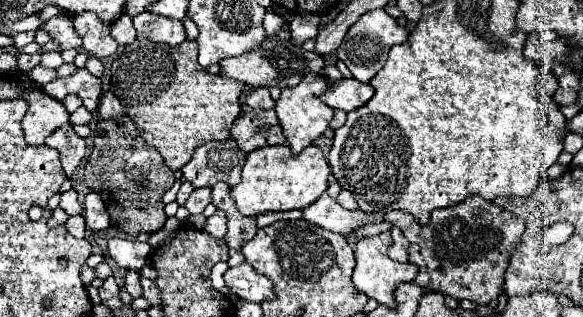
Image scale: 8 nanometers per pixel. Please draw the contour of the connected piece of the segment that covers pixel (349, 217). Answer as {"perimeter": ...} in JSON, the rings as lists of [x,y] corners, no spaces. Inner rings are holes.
{"perimeter":[[[325,193],[313,205],[303,209],[303,219],[313,223],[313,225],[319,225],[319,227],[323,227],[327,231],[349,235],[349,231],[353,231],[353,229],[357,229],[361,225],[379,223],[381,215],[379,213],[365,213],[361,209],[349,211],[349,209],[341,207],[335,199],[331,199]]]}

